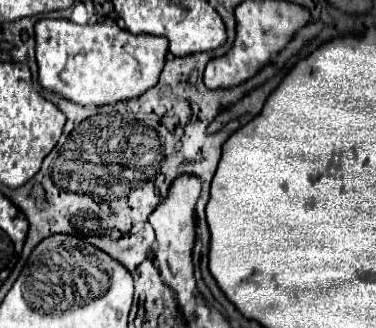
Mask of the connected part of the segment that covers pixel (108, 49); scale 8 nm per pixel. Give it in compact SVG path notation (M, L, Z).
M113 17L93 25L77 25L67 19L41 19L35 23L35 55L41 87L61 93L79 105L107 105L139 97L151 89L167 55L167 39L133 35L121 29Z

